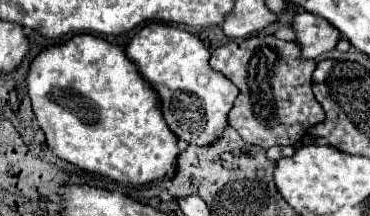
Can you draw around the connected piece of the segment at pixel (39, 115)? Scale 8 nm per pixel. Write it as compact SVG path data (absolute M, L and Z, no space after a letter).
M76 34L32 60L26 88L34 116L58 158L134 186L158 180L174 168L176 136L164 122L160 98L120 46L92 34Z

